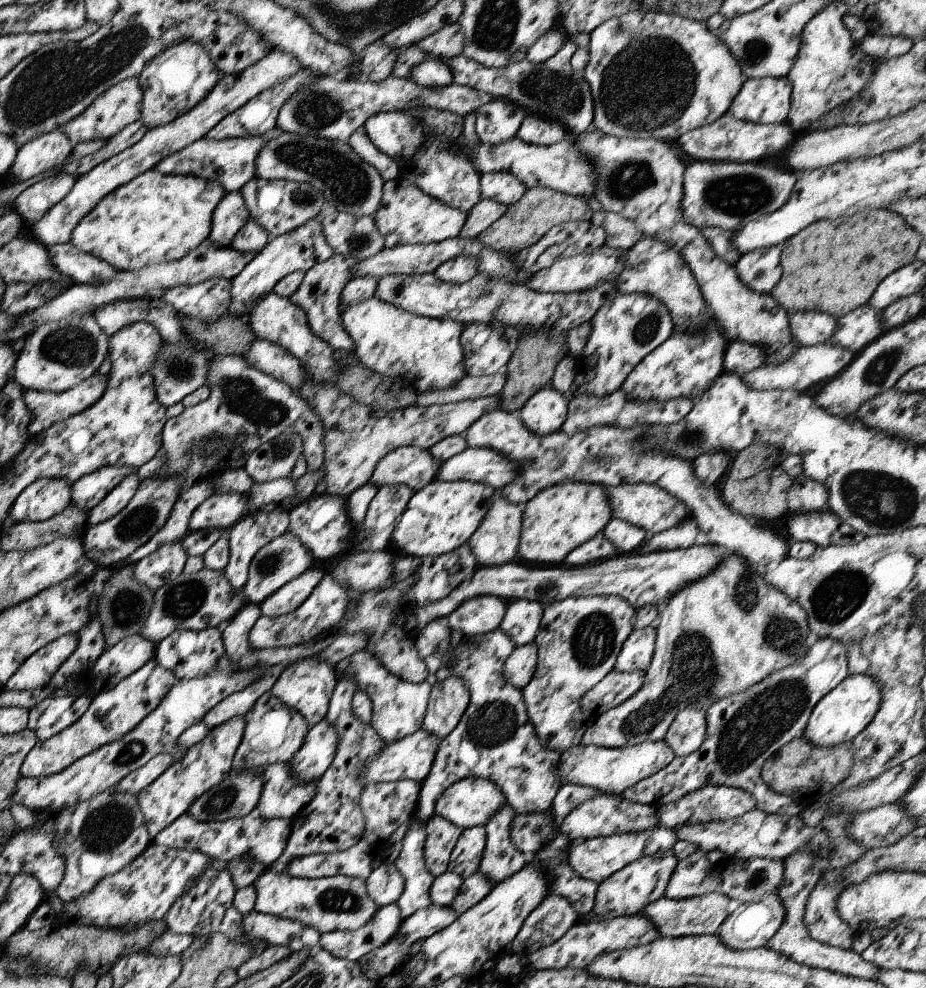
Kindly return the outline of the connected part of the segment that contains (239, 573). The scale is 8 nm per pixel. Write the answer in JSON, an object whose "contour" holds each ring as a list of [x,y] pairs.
{"contour":[[[273,510],[272,512],[254,511],[243,516],[227,532],[229,542],[229,563],[225,566],[226,578],[233,586],[234,593],[242,592],[249,575],[249,566],[257,550],[267,545],[272,539],[284,534],[289,527],[289,512]]]}

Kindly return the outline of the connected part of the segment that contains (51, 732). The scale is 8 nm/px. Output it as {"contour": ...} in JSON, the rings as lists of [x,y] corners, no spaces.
{"contour":[[[84,695],[46,697],[29,710],[27,727],[41,741],[48,740],[74,724],[90,706],[91,698]]]}

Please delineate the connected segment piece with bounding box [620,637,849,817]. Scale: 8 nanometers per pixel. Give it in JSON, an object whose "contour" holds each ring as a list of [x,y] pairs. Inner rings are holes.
{"contour":[[[830,637],[820,638],[812,647],[808,648],[807,655],[802,661],[787,666],[781,671],[773,672],[762,682],[756,683],[752,688],[727,696],[706,709],[707,731],[702,746],[696,752],[687,757],[675,757],[668,765],[655,772],[652,776],[642,779],[640,782],[621,792],[620,796],[635,804],[649,804],[655,807],[673,803],[680,800],[686,793],[714,785],[719,787],[726,785],[735,789],[742,789],[754,796],[755,808],[771,815],[788,815],[793,817],[802,813],[802,806],[793,797],[780,795],[774,792],[761,777],[763,764],[778,752],[786,743],[799,739],[803,736],[809,716],[818,701],[826,696],[833,688],[844,680],[848,675],[847,646],[838,639]]]}

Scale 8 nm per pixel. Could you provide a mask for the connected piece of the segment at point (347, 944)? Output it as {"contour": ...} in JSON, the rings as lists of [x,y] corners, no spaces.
{"contour":[[[396,903],[378,907],[374,916],[356,930],[322,933],[319,946],[335,957],[356,961],[375,948],[389,943],[399,931],[402,921]]]}

